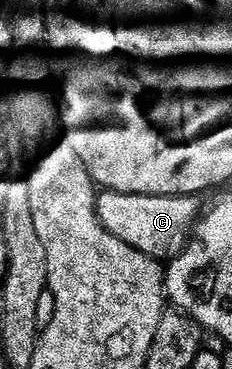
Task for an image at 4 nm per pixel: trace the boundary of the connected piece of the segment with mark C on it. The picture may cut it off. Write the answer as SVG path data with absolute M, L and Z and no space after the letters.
M101 190L96 197L96 216L101 225L138 253L168 261L184 250L202 214L201 200L194 195L131 195Z

